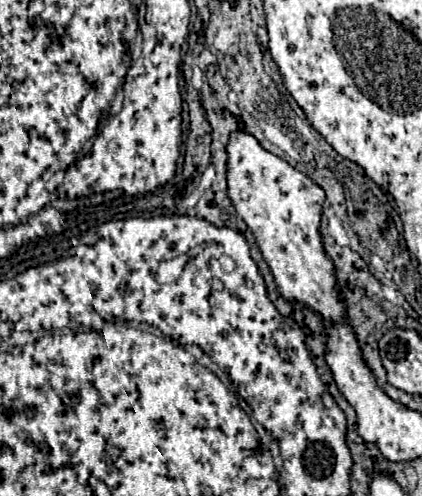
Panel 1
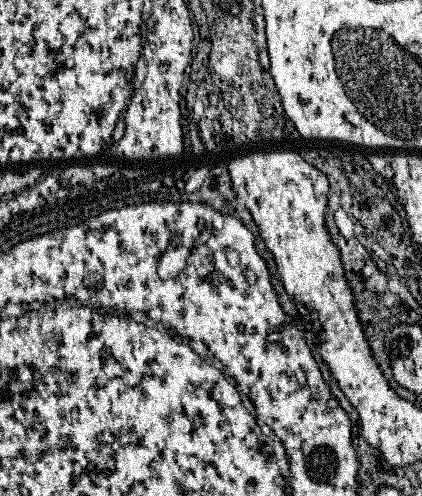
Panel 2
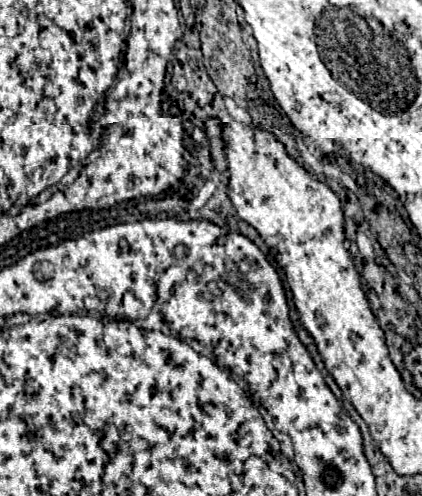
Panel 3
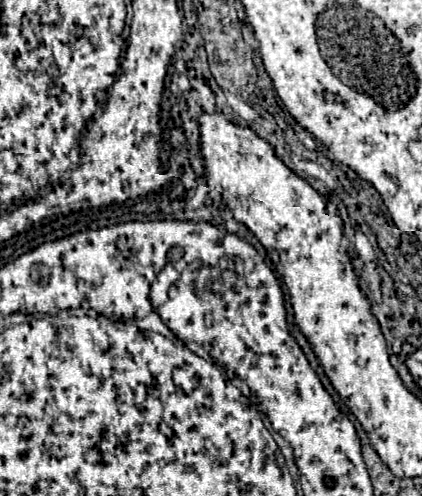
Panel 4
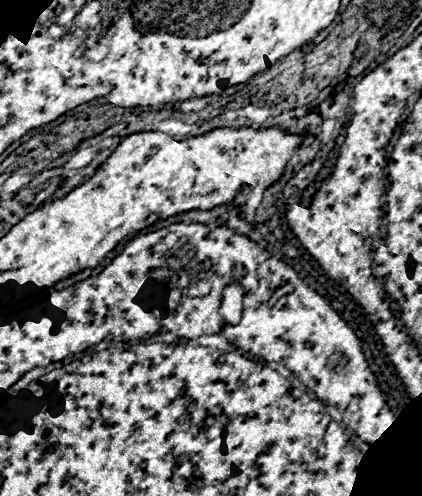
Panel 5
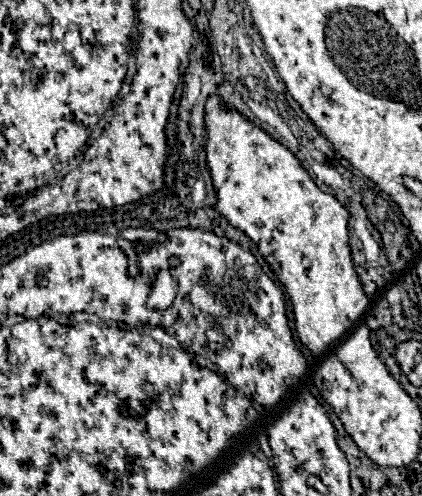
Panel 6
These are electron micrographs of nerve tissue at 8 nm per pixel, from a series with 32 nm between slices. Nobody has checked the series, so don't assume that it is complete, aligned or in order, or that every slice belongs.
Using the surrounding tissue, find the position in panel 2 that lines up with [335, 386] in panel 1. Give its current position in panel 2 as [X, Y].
[339, 385]

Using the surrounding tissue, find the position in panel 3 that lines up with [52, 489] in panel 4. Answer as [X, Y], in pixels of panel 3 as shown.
[54, 487]

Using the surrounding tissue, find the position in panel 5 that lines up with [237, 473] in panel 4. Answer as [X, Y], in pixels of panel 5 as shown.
[64, 420]

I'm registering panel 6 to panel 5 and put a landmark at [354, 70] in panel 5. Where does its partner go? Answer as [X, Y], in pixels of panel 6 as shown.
[205, 25]

